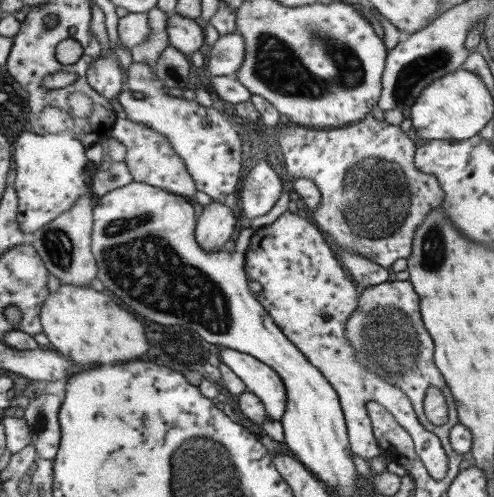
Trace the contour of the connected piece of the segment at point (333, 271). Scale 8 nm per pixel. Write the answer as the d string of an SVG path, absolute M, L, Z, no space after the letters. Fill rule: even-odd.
M288 211L274 224L255 232L246 257L250 281L262 286L262 291L256 297L289 340L305 354L314 367L320 369L337 392L353 454L368 461L381 452L372 436L369 421L369 400L374 400L374 403L382 404L394 416L396 423L408 432L414 451L429 476L435 480L445 476L447 455L437 436L419 424L409 399L402 394L399 387L374 376L368 371L366 364L361 366L354 358L353 349L344 337L344 326L356 309L359 299L353 282L337 264L321 232L313 224L309 224L304 216Z

